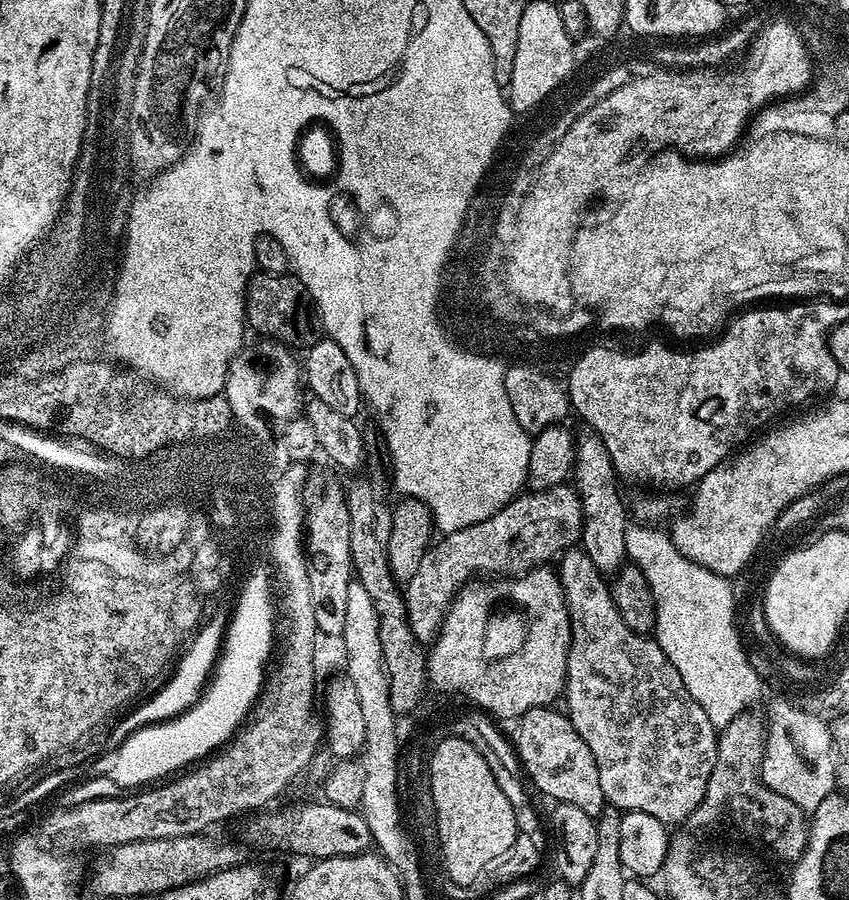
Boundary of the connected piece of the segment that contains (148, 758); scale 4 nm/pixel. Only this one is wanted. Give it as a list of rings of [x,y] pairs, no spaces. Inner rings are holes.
[[[237,603],[223,639],[214,675],[204,689],[203,695],[188,711],[180,713],[173,719],[148,725],[152,732],[156,732],[156,752],[132,752],[132,739],[127,737],[120,745],[99,755],[91,763],[90,767],[93,770],[91,773],[95,777],[109,778],[126,790],[132,790],[137,786],[148,786],[161,778],[171,777],[203,761],[221,746],[227,745],[237,729],[245,723],[256,697],[260,694],[266,679],[264,663],[271,652],[273,655],[273,613],[271,616],[266,608],[245,608],[244,605]]]

